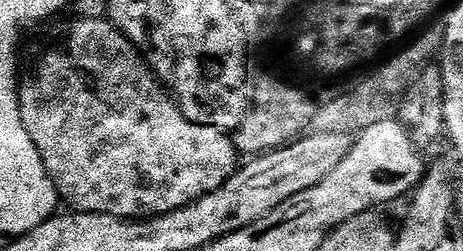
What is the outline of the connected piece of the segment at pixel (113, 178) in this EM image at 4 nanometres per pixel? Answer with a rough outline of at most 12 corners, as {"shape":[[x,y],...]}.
{"shape":[[112,21],[19,86],[72,210],[164,217],[240,172]]}

